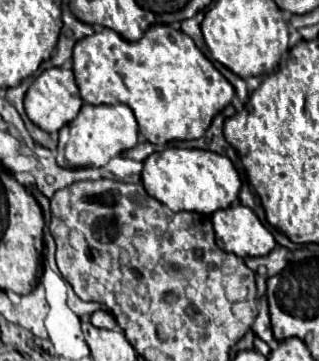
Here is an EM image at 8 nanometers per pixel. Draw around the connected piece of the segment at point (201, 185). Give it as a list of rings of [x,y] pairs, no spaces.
[[[165,149],[163,153],[153,153],[143,161],[143,171],[141,171],[141,181],[145,191],[155,197],[157,201],[161,201],[163,205],[167,205],[171,211],[195,211],[195,213],[203,213],[203,215],[211,215],[217,209],[227,209],[233,201],[237,201],[239,197],[239,175],[233,167],[233,163],[219,153],[213,151],[203,151],[203,149]]]

